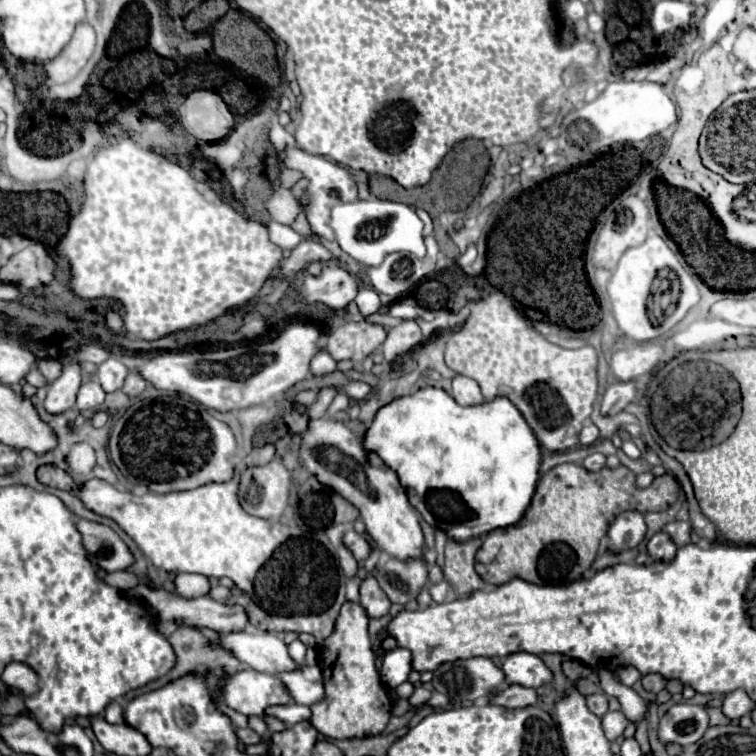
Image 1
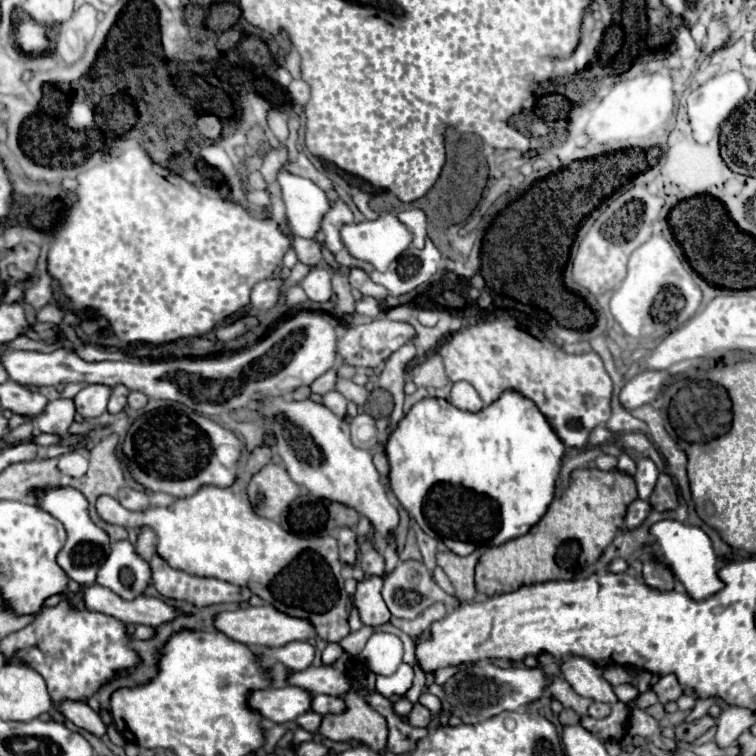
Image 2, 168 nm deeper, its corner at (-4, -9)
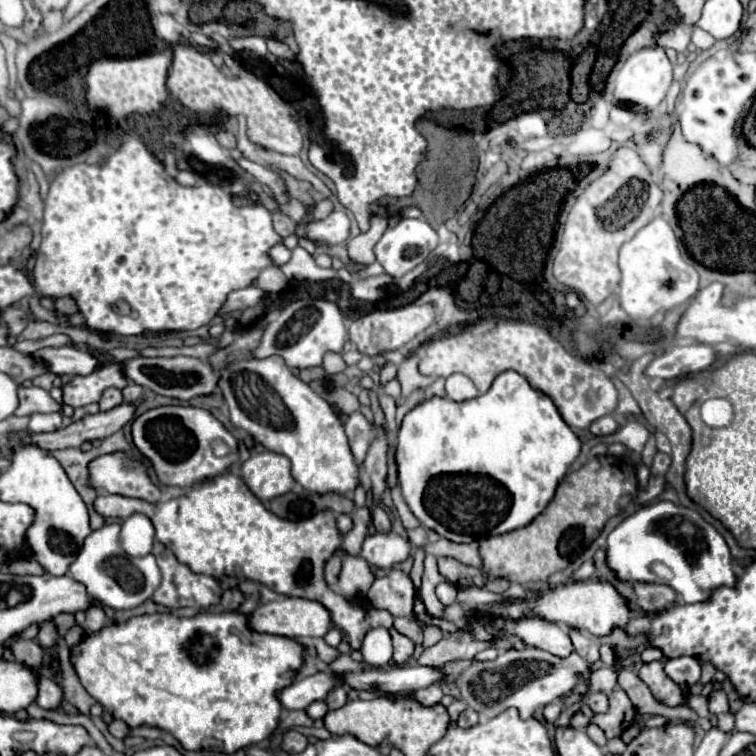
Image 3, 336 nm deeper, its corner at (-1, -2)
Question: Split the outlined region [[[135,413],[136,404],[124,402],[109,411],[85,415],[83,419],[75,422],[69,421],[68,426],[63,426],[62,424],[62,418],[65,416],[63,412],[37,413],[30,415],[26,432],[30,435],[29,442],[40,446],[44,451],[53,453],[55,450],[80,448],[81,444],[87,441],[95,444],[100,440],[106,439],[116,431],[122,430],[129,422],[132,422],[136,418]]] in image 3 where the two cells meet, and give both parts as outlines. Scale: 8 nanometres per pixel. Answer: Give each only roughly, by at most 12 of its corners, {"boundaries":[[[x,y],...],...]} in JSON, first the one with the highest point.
{"boundaries":[[[136,404],[85,415],[29,442],[50,453],[95,444],[136,418]],[[63,412],[30,415],[29,435],[63,427]]]}

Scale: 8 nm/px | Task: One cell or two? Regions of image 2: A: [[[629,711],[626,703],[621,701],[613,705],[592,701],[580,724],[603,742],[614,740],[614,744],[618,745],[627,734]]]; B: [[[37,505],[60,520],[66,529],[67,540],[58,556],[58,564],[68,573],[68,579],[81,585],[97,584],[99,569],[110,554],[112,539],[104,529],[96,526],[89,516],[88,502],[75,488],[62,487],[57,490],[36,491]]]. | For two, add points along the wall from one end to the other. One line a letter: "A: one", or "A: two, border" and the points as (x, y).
A: two, border (611, 705), (609, 714), (604, 717), (596, 718), (586, 715)
B: one

